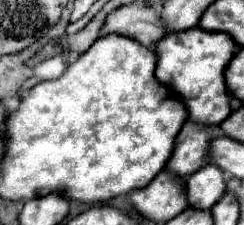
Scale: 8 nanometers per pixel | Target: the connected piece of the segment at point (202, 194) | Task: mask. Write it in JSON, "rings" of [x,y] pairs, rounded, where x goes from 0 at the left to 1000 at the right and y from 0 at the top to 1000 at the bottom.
{"rings":[[[852,724],[820,760],[770,787],[762,858],[779,920],[803,929],[861,929],[918,858],[926,858],[926,796],[902,742]]]}

